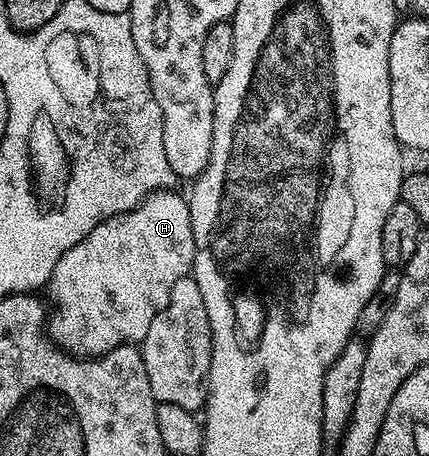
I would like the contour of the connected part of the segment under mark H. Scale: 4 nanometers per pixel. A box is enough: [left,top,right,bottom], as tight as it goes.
[47,190,195,358]

